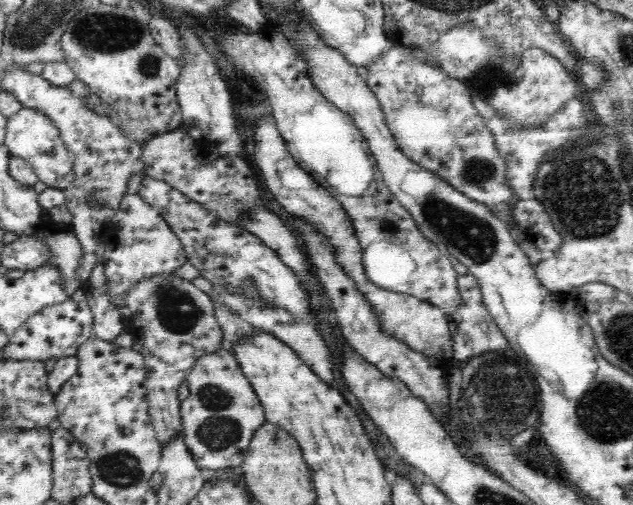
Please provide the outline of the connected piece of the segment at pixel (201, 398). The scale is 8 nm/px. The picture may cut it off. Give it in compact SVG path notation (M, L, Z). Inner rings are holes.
M223 348L198 358L187 375L189 396L181 403L181 434L199 469L242 467L255 431L266 421L265 411L232 351Z

